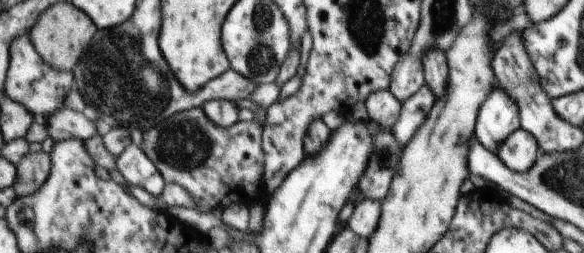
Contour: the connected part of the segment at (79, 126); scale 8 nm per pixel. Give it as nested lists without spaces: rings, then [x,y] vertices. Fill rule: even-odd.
[[[64,107],[55,110],[42,120],[48,136],[55,142],[68,139],[86,140],[97,134],[96,121],[88,119],[82,112]]]

